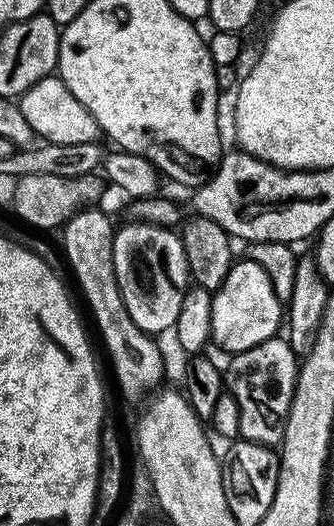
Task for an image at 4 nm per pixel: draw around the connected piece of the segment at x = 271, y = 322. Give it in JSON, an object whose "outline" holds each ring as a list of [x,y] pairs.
{"outline":[[[247,260],[233,261],[224,282],[212,296],[212,336],[211,341],[217,342],[229,355],[241,354],[243,350],[254,348],[265,342],[267,338],[277,337],[276,330],[282,326],[282,304],[276,299],[274,288],[270,284],[270,276],[258,264]]]}

